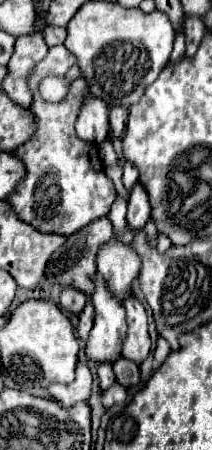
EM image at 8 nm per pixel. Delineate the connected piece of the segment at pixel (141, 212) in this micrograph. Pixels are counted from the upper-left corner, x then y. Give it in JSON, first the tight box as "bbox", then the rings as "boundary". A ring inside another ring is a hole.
{"bbox":[126,182,150,230],"boundary":[[[136,182],[136,186],[130,192],[126,220],[128,220],[130,230],[144,228],[144,224],[150,220],[150,202],[148,202],[148,194],[142,182]]]}

